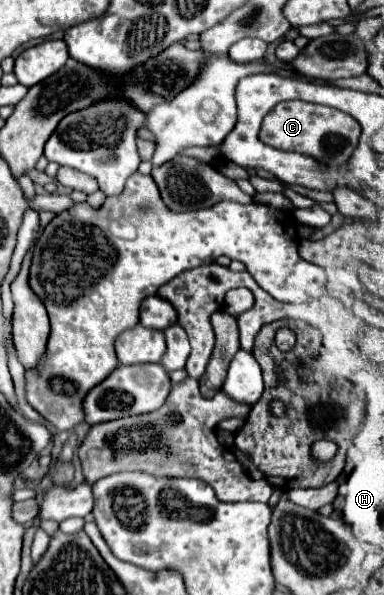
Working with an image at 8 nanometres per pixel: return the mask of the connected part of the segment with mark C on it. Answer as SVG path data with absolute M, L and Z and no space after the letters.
M281 101L265 115L259 131L259 139L275 149L295 151L313 157L315 161L321 161L323 165L341 167L347 165L349 157L353 155L359 143L359 133L361 133L359 123L339 109L305 103L305 101Z

